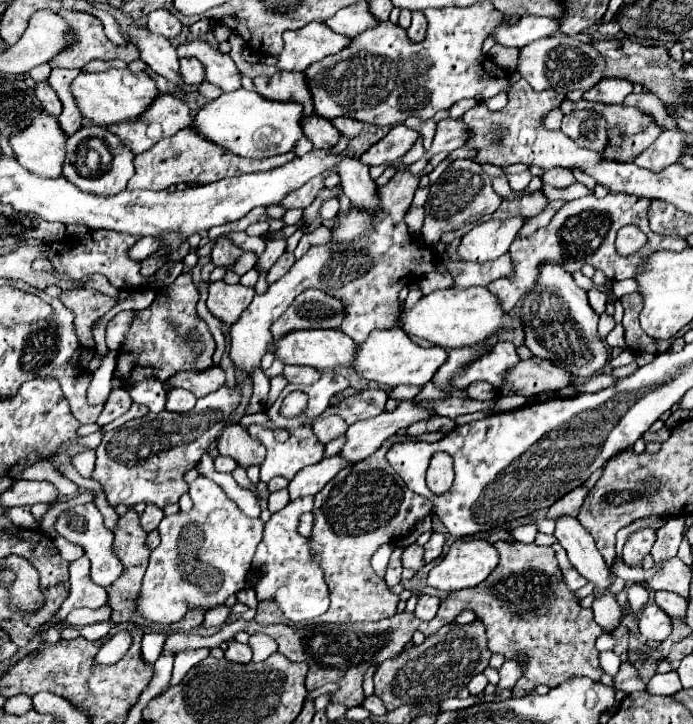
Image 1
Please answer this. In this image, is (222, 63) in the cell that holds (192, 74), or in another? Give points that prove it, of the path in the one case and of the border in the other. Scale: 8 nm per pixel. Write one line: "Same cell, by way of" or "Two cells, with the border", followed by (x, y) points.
Two cells, with the border (179, 59), (194, 57), (195, 59), (201, 60), (203, 64), (203, 69), (205, 71), (205, 81)

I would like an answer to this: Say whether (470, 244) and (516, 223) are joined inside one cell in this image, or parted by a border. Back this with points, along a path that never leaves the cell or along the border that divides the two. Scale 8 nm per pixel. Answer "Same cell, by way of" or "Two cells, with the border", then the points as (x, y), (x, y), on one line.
Same cell, by way of (470, 246)

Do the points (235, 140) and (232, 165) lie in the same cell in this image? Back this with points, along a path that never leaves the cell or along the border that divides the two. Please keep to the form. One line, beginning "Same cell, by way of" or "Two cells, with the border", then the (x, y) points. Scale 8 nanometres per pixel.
Two cells, with the border (193, 125), (202, 136), (211, 140), (211, 143), (219, 144), (227, 148), (227, 151), (232, 151), (238, 156), (262, 159), (294, 151)

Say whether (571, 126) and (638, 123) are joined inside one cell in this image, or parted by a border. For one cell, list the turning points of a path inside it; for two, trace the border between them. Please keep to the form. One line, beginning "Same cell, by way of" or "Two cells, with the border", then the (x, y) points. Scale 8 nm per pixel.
Two cells, with the border (565, 115), (570, 114), (574, 110), (585, 110), (586, 108), (600, 112), (606, 119), (608, 136), (610, 137), (609, 145), (607, 145), (603, 153)

